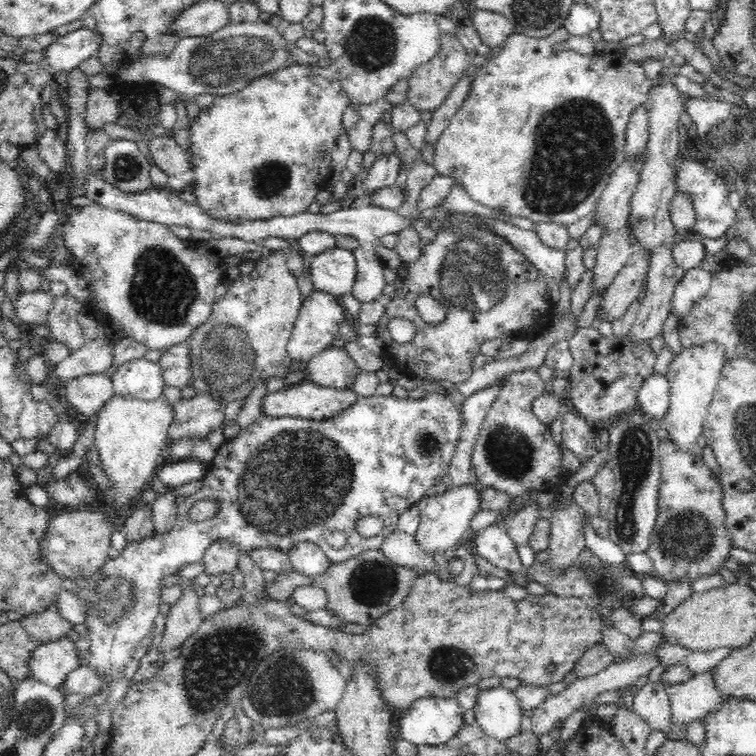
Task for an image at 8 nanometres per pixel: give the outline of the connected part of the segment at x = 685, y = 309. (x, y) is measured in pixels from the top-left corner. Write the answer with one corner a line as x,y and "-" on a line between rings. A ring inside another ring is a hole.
688,268
682,280
676,284
670,302
672,312
681,320
690,314
691,310
702,300
709,291
712,282
712,273
702,269

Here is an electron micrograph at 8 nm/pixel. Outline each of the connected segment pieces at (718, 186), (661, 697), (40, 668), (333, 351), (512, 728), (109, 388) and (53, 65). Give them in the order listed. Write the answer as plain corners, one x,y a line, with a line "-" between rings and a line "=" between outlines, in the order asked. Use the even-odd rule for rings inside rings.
682,160
676,174
676,193
688,193
692,197
695,212
695,224
692,230
702,237
719,239
726,234
726,230
735,224
737,211
728,201
729,189
724,183
724,177
719,176
714,170
706,168
704,164
695,160
=
642,680
630,699
632,710
638,713
651,729
662,731
666,736
670,734
674,725
671,724
671,702
660,681
=
63,637
58,641
51,641
30,656
30,676
51,687
58,687
66,676
78,668
83,662
83,653
75,648
75,642
=
327,347
314,355
306,368
306,381
333,389
351,389
361,369
345,349
=
504,685
480,690
474,711
478,725
495,740
504,741
527,729
518,698
=
105,373
66,382
66,400
86,418
96,415
114,395
112,380
=
80,28
74,32
58,36
48,48
42,48
43,59
38,65
51,74
61,71
71,71
81,62
96,55
96,50
102,46
100,33
88,28

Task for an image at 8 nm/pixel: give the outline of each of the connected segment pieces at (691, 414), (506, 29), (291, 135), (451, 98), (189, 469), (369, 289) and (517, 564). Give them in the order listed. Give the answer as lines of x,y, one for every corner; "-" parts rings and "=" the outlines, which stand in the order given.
710,341
683,349
670,364
667,373
670,403
661,427
668,431
670,440
680,450
699,451
697,440
703,435
704,422
727,362
724,345
=
478,9
471,18
482,42
491,48
503,45
513,33
513,25
500,14
=
290,65
255,78
246,88
225,94
216,95
209,107
202,109
195,121
191,124
189,151
192,155
191,170
194,173
195,183
190,189
196,196
197,205
206,211
212,218
224,222
240,222
240,220
270,220
274,216
290,216
308,210
308,206
315,202
316,194
324,188
325,179
331,166
331,153
340,133
344,130
342,114
349,105
349,98
342,90
339,72
333,67
313,65
=
464,74
457,84
454,85
452,92
448,94
448,98
433,111
432,118
427,123
426,142
434,145
438,142
440,134
446,130
454,115
466,100
474,77
=
195,458
189,461
180,460
170,463
164,459
157,468
158,478
168,487
178,488
194,480
203,480
208,472
209,464
200,462
=
358,246
354,250
356,257
356,280
351,293
359,302
374,302
381,300
382,290
386,286
384,281
384,266
378,261
374,250
365,250
=
496,522
476,532
470,539
477,553
490,564
512,573
524,572
524,565
518,556
518,545
512,541
504,525

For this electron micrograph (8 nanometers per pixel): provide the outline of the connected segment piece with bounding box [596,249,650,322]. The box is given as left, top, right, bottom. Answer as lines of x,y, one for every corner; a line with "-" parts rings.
635,250
626,266
608,286
596,312
596,320
614,322
622,318
632,302
642,298
646,288
646,274
650,268
648,251

